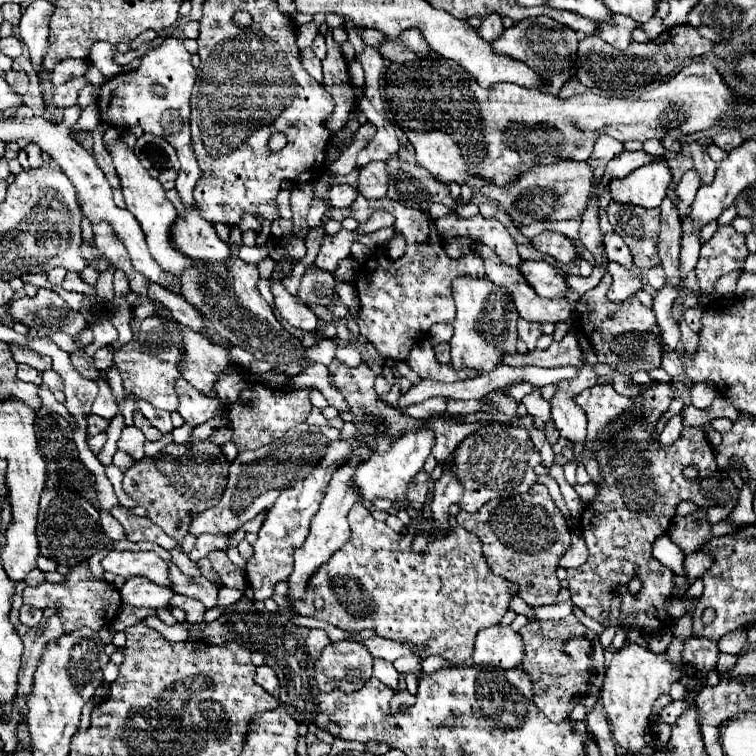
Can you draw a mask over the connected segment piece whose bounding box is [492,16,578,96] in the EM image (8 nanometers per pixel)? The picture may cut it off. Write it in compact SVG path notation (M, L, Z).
M536 16L536 18L526 18L522 22L516 22L512 28L504 30L496 42L492 42L492 48L496 54L506 54L514 60L524 62L526 66L532 66L536 74L540 74L544 86L542 92L550 94L560 94L560 88L576 76L576 50L578 50L578 40L572 28L558 24L546 16Z

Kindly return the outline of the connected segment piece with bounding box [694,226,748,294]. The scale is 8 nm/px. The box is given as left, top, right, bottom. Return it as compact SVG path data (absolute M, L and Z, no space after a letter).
M722 226L716 234L702 244L695 273L700 280L702 294L710 294L714 282L734 270L744 268L744 260L748 256L744 234L738 234L732 226Z

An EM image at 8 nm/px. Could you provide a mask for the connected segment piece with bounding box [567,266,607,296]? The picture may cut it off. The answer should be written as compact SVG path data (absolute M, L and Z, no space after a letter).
M596 266L593 268L593 272L589 277L582 276L568 276L568 286L573 290L576 290L580 296L585 294L588 290L596 287L603 276L607 273L607 268L604 266Z

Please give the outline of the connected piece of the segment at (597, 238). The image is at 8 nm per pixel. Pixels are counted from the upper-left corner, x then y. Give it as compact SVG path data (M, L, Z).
M598 200L590 202L590 208L586 210L582 224L580 224L580 242L592 252L596 258L596 264L606 264L606 254L602 252L602 234L598 228Z

